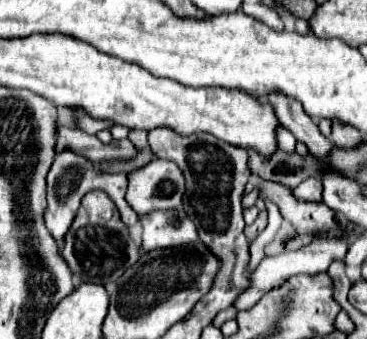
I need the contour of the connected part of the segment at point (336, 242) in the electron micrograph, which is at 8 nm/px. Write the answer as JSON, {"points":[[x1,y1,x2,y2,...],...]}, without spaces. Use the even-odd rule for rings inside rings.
{"points":[[344,236,344,238,320,238,320,240,314,240,312,244,308,246,302,246,298,250,284,250,282,254,278,256,272,256,272,258,264,258,258,268,252,272,252,290,248,290,248,294,240,294,240,298,236,300,236,308,238,310,250,310,266,292,282,286,290,276,296,276,296,274,310,274,310,276,316,276,316,274,322,274,328,270,328,266,334,262,334,260,344,260,346,256,346,250,348,250,348,238,350,236]]}

